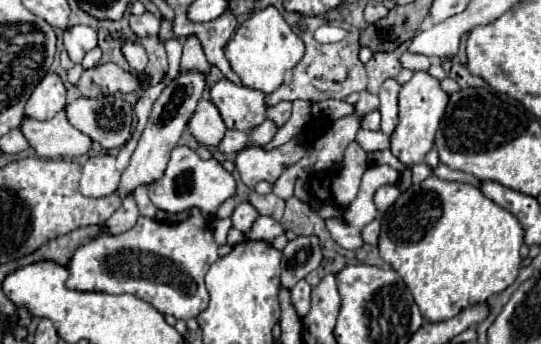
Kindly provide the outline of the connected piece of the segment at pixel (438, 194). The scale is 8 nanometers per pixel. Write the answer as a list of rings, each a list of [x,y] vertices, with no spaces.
[[[430,175],[422,183],[406,189],[396,199],[396,203],[382,213],[378,251],[380,257],[402,275],[422,317],[436,323],[452,319],[462,309],[474,303],[484,303],[494,293],[500,293],[508,285],[512,285],[518,277],[522,263],[522,237],[524,231],[518,219],[488,197],[484,197],[480,189],[468,183],[444,181],[436,175]]]

